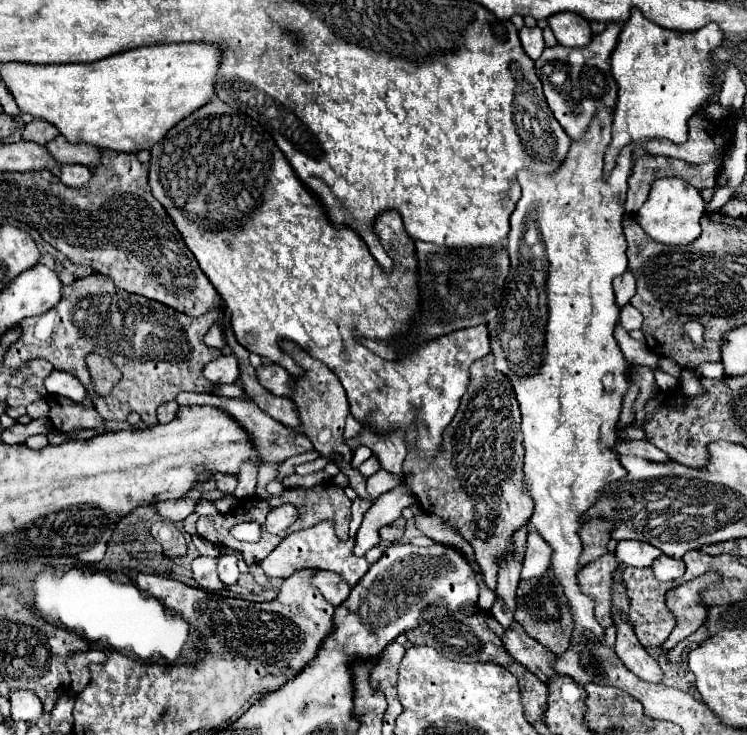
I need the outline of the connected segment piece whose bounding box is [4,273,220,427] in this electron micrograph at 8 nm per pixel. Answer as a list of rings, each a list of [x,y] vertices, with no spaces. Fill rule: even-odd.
[[[94,273],[88,277],[76,279],[72,285],[64,285],[62,287],[62,299],[58,301],[58,305],[52,307],[50,311],[46,311],[44,315],[24,319],[20,323],[22,337],[8,349],[4,363],[10,369],[18,369],[34,357],[48,359],[56,369],[74,375],[76,379],[80,379],[88,387],[90,385],[90,373],[88,373],[88,367],[84,361],[86,355],[88,353],[106,355],[122,371],[122,379],[108,397],[94,395],[92,397],[94,407],[98,409],[98,413],[106,421],[126,421],[128,413],[136,411],[140,415],[140,419],[148,427],[152,427],[152,425],[156,425],[156,407],[160,403],[174,401],[176,393],[180,393],[180,391],[210,393],[212,385],[208,383],[208,379],[202,379],[202,367],[208,361],[214,361],[220,355],[220,351],[202,345],[202,337],[206,335],[208,327],[216,319],[220,319],[218,311],[212,311],[210,315],[204,315],[202,319],[182,315],[182,313],[178,313],[178,311],[174,311],[174,309],[170,309],[158,301],[150,301],[146,297],[126,293],[126,291],[114,287],[112,279],[106,279],[104,275]]]

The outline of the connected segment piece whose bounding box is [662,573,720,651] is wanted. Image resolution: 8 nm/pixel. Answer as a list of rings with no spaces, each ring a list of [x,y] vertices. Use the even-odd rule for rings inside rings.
[[[706,573],[704,577],[692,579],[690,583],[680,585],[670,591],[668,607],[674,611],[678,625],[672,631],[672,635],[666,639],[666,643],[662,645],[662,651],[670,651],[676,643],[680,643],[688,635],[692,635],[700,627],[700,623],[704,623],[706,605],[698,603],[698,597],[700,597],[702,589],[708,589],[712,583],[718,583],[718,581],[720,579],[716,573]]]

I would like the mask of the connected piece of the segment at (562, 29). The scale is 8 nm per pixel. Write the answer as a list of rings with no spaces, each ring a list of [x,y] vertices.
[[[556,13],[548,17],[548,25],[564,47],[584,47],[592,41],[590,23],[576,13]]]

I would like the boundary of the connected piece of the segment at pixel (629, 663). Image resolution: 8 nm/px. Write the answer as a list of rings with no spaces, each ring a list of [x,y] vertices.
[[[614,617],[616,625],[616,655],[618,659],[640,679],[650,683],[662,683],[662,671],[658,663],[646,653],[646,649],[640,645],[632,625],[620,617]]]

